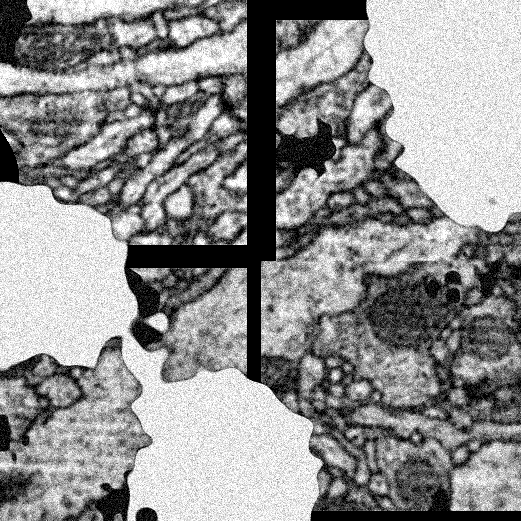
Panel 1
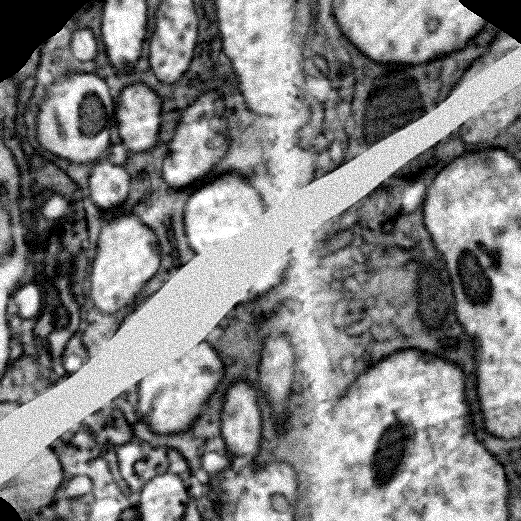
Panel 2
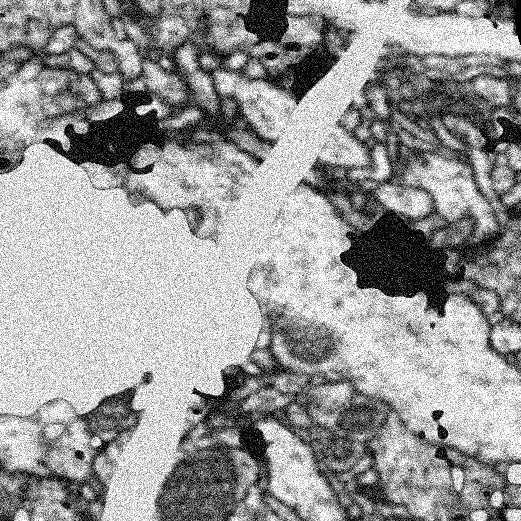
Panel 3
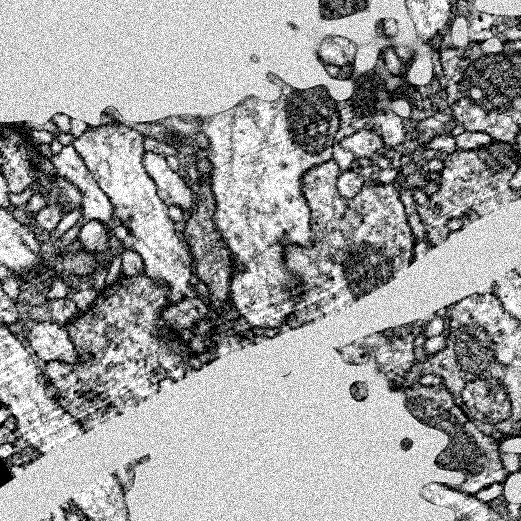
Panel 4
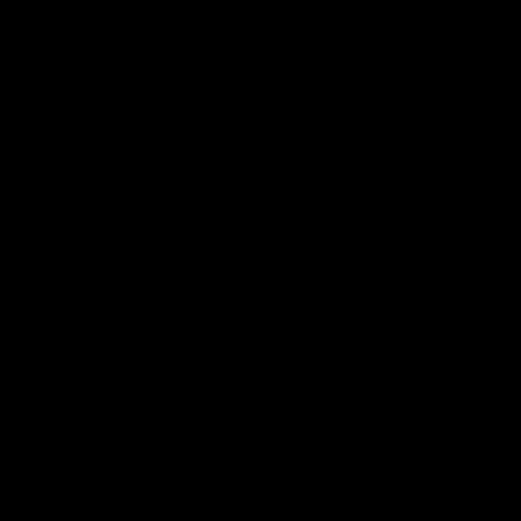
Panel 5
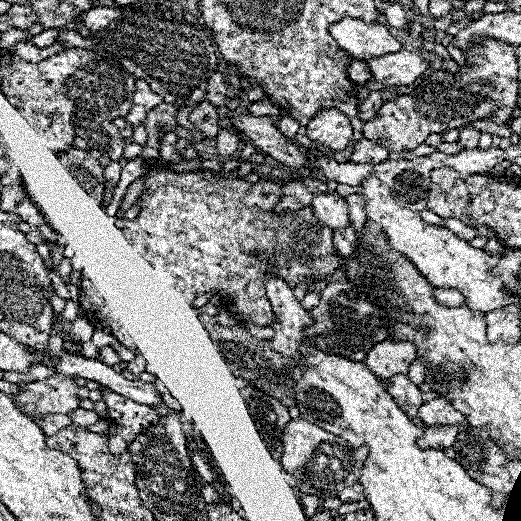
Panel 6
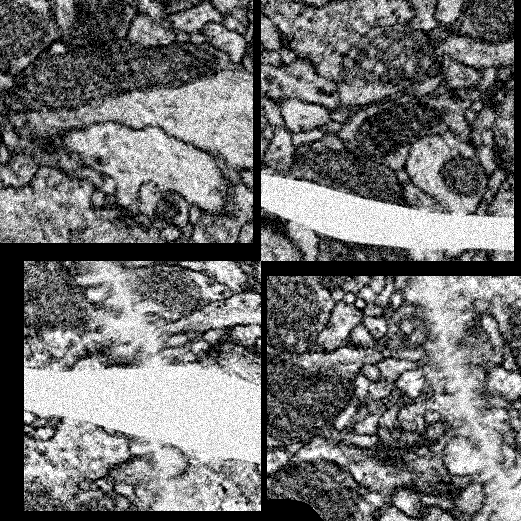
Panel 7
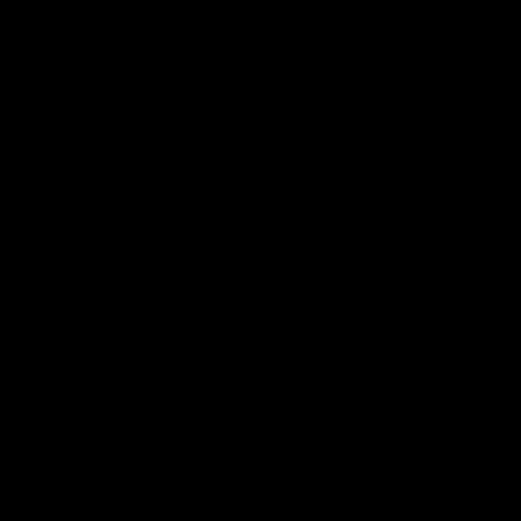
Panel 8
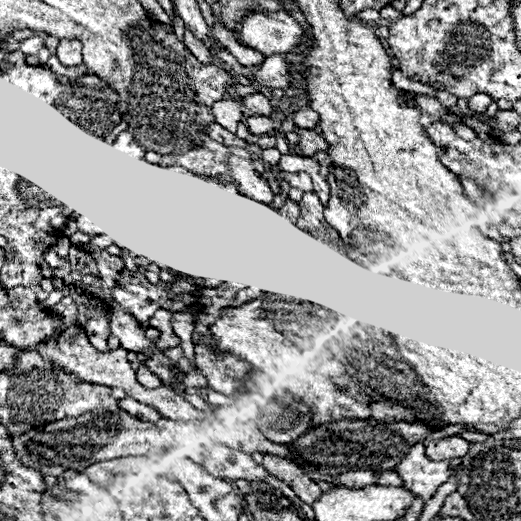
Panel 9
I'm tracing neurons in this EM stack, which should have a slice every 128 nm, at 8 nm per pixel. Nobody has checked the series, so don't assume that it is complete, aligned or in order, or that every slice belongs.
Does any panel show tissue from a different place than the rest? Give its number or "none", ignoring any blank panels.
2

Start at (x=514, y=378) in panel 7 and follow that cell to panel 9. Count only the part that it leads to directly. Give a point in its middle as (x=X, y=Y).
(x=301, y=181)

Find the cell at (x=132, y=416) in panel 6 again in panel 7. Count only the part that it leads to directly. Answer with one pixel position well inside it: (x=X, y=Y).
(x=243, y=308)

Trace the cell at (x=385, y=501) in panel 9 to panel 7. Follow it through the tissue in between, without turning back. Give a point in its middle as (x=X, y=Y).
(x=449, y=172)

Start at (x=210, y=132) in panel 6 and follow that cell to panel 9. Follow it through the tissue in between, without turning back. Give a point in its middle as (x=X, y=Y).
(x=246, y=181)

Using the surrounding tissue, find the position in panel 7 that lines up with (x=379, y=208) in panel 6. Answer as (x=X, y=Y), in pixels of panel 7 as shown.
(x=17, y=126)

